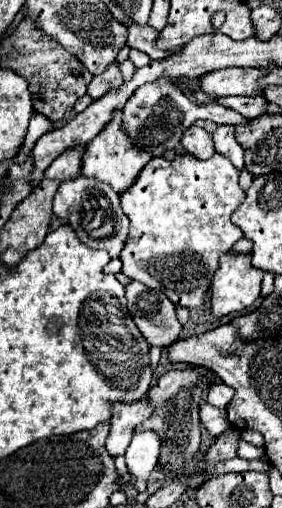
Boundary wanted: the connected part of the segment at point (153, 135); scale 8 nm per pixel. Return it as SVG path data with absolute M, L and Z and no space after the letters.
M151 82L141 86L123 108L123 130L131 138L131 142L149 152L151 156L163 156L167 150L173 150L183 136L183 130L193 126L197 120L211 120L215 124L235 124L245 126L249 118L241 116L237 110L225 108L217 102L211 104L193 104L175 84L171 82Z

